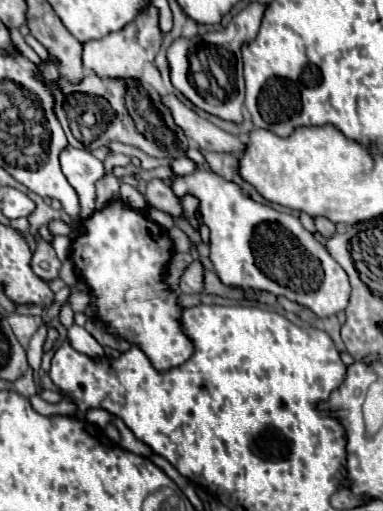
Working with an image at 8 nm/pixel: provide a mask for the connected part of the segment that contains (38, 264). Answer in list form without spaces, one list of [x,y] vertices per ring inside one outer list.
[[[36,237],[36,241],[38,241],[38,243],[36,243],[34,257],[32,257],[32,271],[34,271],[40,279],[50,281],[48,275],[54,275],[54,277],[56,277],[56,273],[50,273],[50,271],[52,271],[52,267],[60,267],[60,261],[58,261],[58,257],[56,257],[56,253],[54,253],[54,249],[52,249],[50,243],[42,241],[40,237]]]

